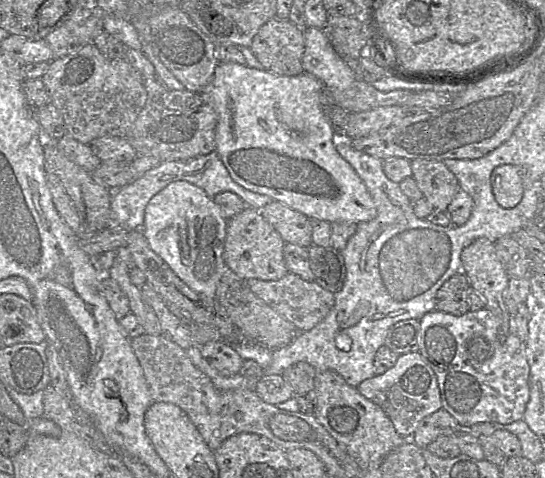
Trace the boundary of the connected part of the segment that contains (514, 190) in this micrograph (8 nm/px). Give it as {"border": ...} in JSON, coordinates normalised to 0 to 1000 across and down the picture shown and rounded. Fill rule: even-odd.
{"border":[[[923,343],[901,364],[903,400],[910,421],[925,435],[941,435],[963,400],[965,354],[956,345]]]}

